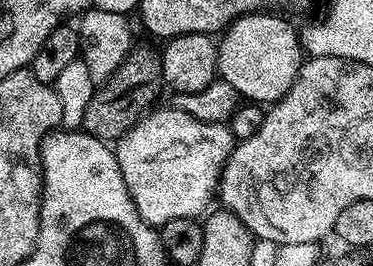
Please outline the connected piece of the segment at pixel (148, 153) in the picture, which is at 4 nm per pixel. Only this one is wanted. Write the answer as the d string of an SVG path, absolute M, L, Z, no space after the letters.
M157 107L146 113L115 145L117 162L138 215L154 227L165 225L171 219L200 218L210 208L209 200L212 197L214 200L218 192L221 173L225 170L227 159L233 153L234 144L233 132L228 124L219 121L200 121L180 107Z

